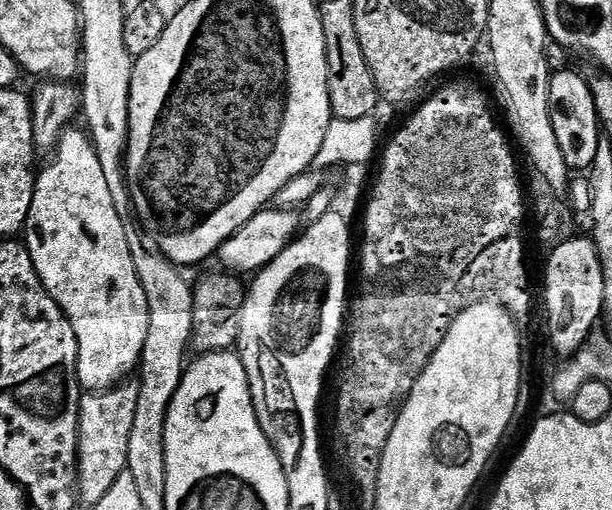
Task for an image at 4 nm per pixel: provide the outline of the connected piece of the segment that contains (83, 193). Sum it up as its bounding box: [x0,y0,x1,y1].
[25,127,149,393]

